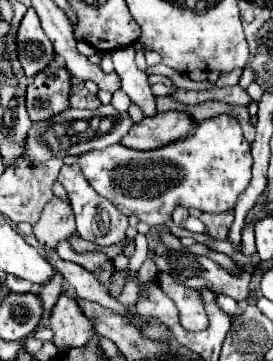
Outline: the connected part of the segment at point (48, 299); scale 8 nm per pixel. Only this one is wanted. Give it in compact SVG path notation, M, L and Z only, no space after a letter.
M55 272L51 284L45 284L45 286L41 288L41 292L39 292L39 296L41 296L41 300L43 300L43 306L47 308L47 316L43 316L43 324L41 324L41 326L47 326L47 324L49 324L49 312L51 312L51 308L55 306L59 294L61 294L61 284L63 284L63 276L61 276L59 272Z

